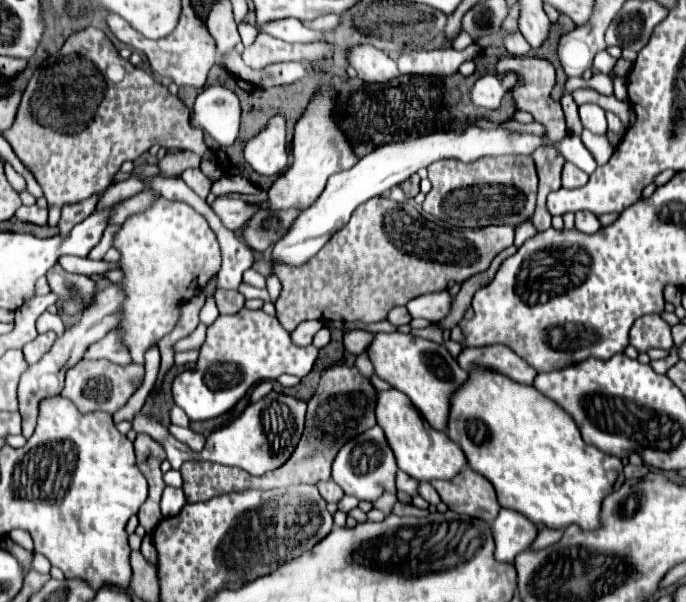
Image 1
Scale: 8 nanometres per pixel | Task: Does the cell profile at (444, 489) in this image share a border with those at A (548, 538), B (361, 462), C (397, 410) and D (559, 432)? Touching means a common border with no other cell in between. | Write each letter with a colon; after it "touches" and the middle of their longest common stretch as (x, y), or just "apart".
A: apart
B: apart
C: touches (449, 479)
D: touches (488, 481)

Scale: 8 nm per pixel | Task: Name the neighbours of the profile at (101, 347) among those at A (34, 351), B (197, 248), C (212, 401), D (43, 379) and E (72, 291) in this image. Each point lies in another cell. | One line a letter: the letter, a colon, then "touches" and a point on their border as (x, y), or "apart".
A: apart
B: touches (122, 345)
C: apart
D: touches (95, 342)
E: apart

